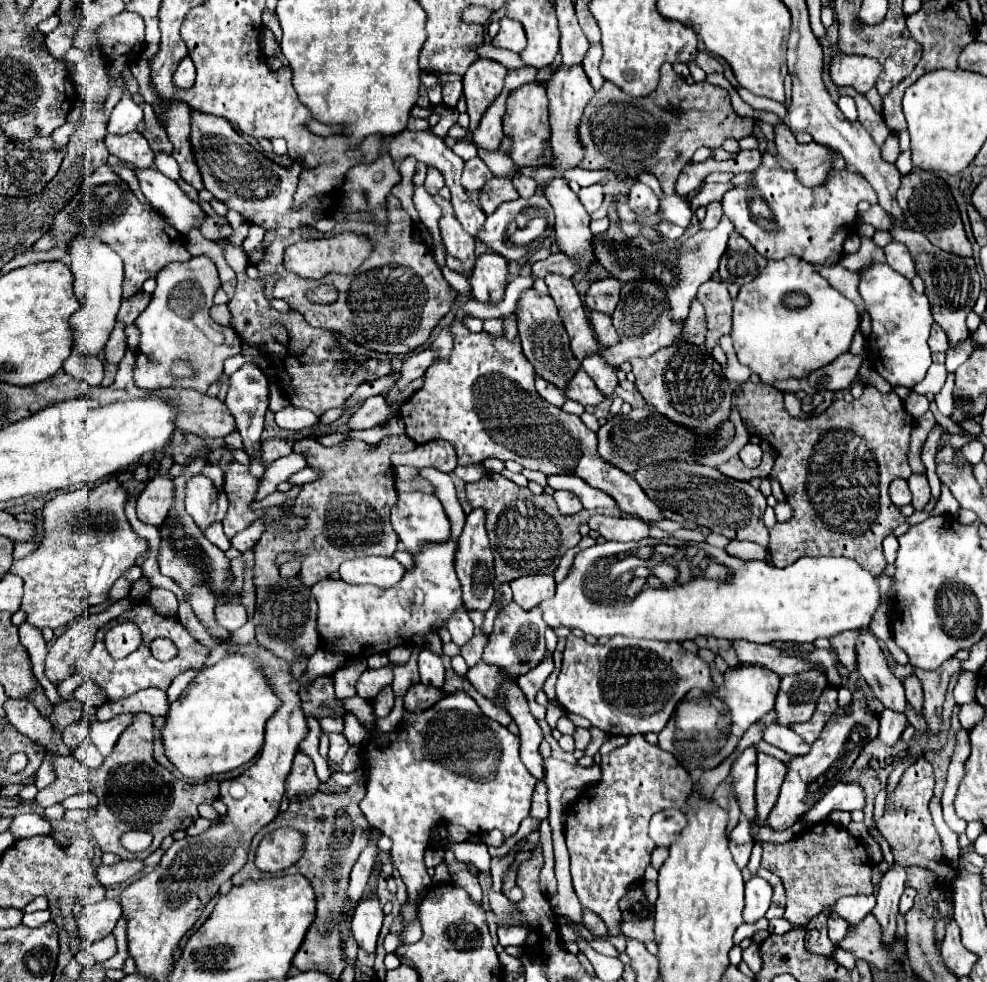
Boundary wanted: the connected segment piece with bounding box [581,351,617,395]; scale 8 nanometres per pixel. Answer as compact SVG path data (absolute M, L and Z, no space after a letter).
M599 351L589 353L589 355L583 359L581 367L583 367L585 373L597 383L597 387L601 389L603 395L611 395L611 393L613 393L613 389L617 387L617 375L615 375L615 371L601 359L601 353L599 353Z

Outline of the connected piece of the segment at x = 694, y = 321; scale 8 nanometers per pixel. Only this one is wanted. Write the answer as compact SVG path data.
M693 301L691 309L689 309L689 317L685 321L685 329L683 329L683 337L689 343L695 345L703 345L705 343L705 335L707 335L707 317L705 317L705 307L701 305L701 301Z

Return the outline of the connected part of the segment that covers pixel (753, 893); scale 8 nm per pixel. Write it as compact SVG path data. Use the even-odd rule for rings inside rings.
M759 875L751 877L745 883L745 911L743 911L745 923L755 923L757 919L765 917L765 911L769 909L771 903L771 895L773 895L771 885Z

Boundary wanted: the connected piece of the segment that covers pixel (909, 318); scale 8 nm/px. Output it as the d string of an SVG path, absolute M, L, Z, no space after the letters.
M873 263L861 275L859 293L871 317L871 333L867 337L869 365L893 387L903 385L913 389L925 379L925 373L931 365L931 351L927 339L933 325L933 315L927 297L915 293L911 281L891 269L887 263Z

